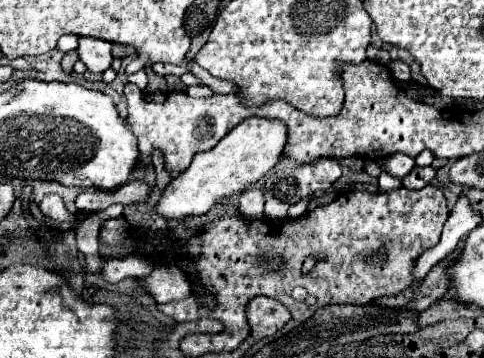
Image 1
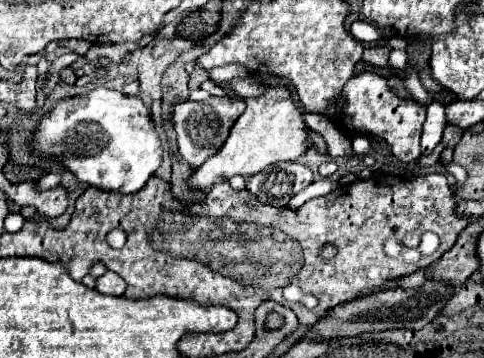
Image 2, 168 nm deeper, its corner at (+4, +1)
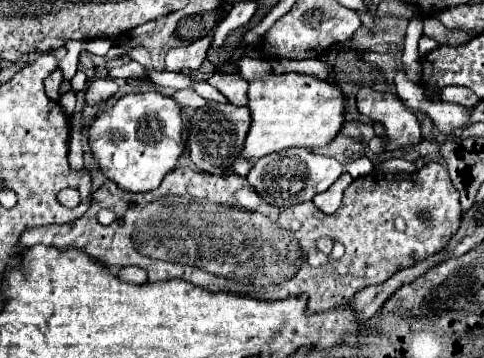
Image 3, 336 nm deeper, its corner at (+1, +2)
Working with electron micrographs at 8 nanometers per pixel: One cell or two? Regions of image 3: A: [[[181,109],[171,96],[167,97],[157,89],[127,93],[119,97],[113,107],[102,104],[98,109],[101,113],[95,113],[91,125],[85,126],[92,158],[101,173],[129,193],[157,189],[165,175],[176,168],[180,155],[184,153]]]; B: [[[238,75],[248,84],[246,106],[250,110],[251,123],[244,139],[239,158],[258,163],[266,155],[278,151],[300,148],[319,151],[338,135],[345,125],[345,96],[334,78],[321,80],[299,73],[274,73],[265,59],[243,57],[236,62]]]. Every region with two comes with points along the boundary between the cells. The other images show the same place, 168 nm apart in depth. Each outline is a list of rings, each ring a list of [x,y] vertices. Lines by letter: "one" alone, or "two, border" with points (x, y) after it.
A: one
B: one

